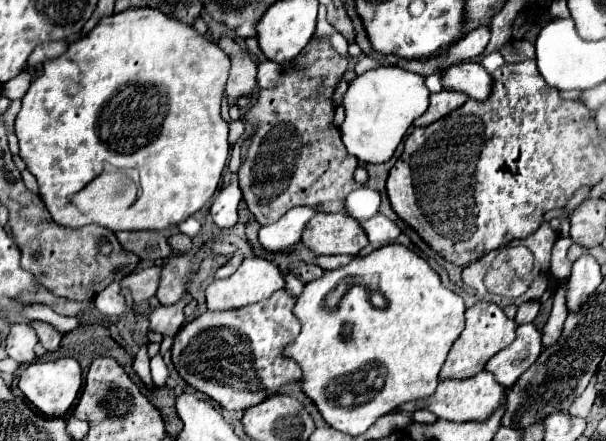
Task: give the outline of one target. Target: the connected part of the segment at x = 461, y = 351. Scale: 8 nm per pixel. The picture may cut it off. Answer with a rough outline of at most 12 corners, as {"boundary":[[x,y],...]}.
{"boundary":[[496,303],[466,309],[440,379],[484,371],[516,339]]}

